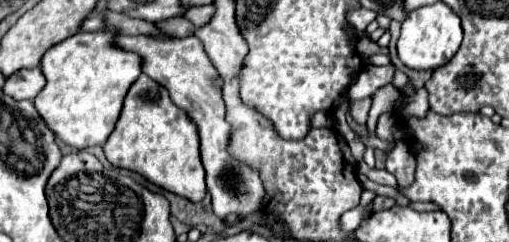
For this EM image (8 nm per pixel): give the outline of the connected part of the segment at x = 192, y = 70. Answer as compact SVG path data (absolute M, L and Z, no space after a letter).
M117 35L113 41L117 47L125 51L133 51L139 57L143 57L141 71L167 87L173 103L183 109L189 119L199 129L201 139L201 161L207 173L207 191L213 197L213 211L223 219L229 213L239 213L241 217L247 217L249 213L261 211L261 199L265 195L263 183L259 179L259 173L253 171L247 165L241 165L233 161L233 157L227 153L227 141L229 141L229 125L225 121L225 103L221 97L221 89L213 85L213 79L217 77L217 69L211 65L207 53L203 51L203 45L197 37L129 37L129 35Z

